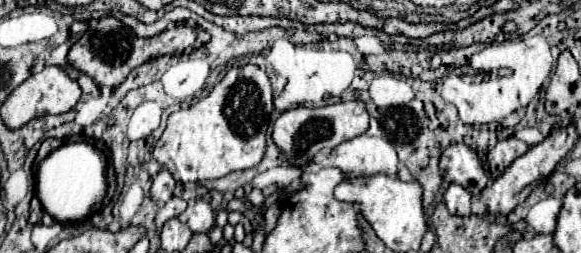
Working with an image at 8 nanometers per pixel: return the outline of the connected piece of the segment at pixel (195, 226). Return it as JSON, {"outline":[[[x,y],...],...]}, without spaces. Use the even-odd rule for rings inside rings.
{"outline":[[[197,199],[187,205],[187,209],[179,215],[179,221],[189,225],[193,233],[209,233],[215,225],[215,213],[207,201]]]}

